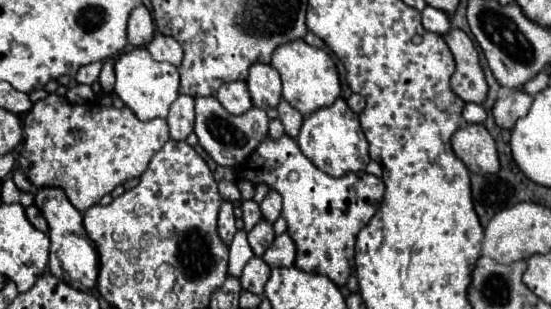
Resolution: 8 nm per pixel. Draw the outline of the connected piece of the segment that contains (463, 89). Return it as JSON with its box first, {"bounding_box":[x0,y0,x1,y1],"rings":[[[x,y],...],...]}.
{"bounding_box":[443,30,489,104],"rings":[[[463,30],[447,32],[443,38],[457,62],[457,70],[451,78],[453,92],[465,102],[481,104],[487,98],[489,86],[485,82],[485,74],[479,64],[477,48],[473,46],[471,38]]]}

